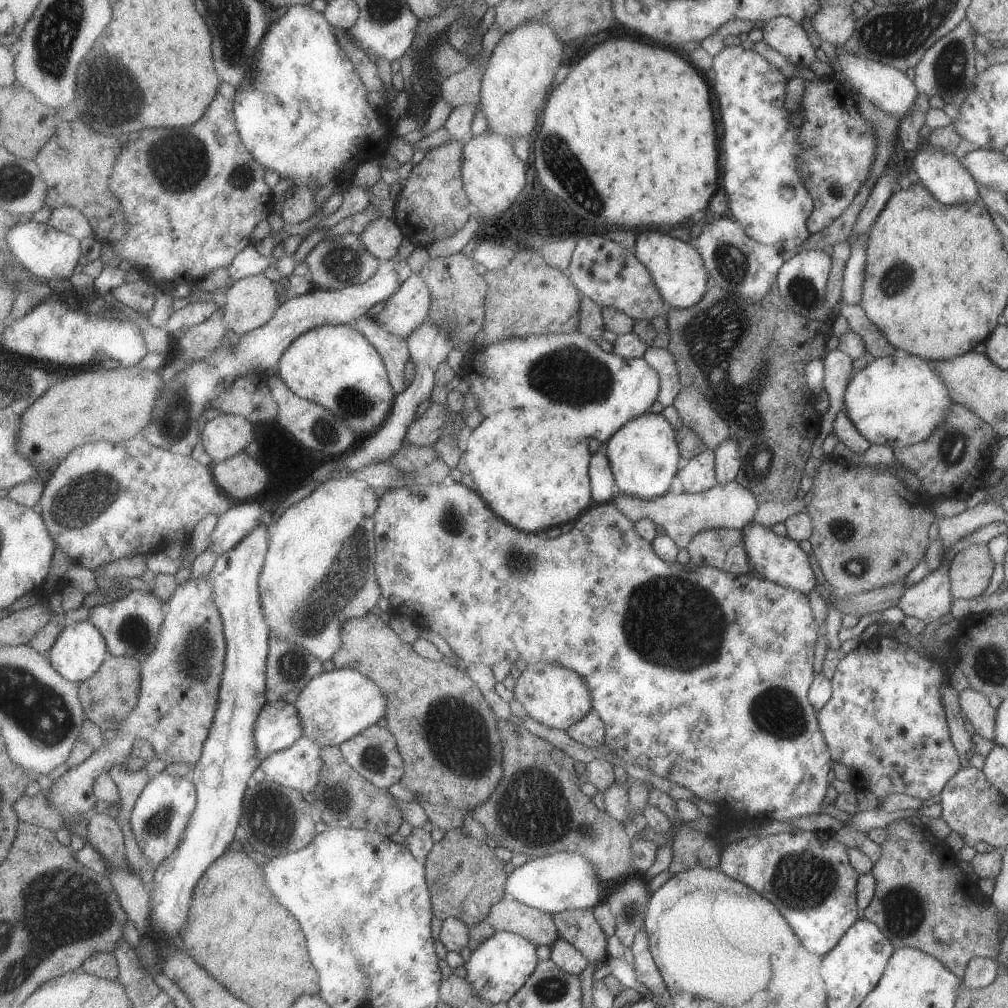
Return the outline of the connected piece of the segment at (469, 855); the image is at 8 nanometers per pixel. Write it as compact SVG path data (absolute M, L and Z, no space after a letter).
M463 830L446 831L446 835L434 844L429 853L426 865L426 877L432 894L432 909L436 918L446 921L449 917L464 920L470 927L487 920L492 906L507 898L506 886L508 884L507 870L497 854L485 840L477 840Z

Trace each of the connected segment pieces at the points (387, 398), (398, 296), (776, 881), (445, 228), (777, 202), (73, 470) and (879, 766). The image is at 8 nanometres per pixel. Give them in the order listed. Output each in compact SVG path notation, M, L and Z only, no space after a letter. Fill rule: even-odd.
M350 324L323 325L297 337L281 357L279 375L270 375L268 383L279 403L280 416L276 421L307 448L325 452L327 456L341 456L375 433L391 416L397 396L381 353L361 331Z
M412 273L402 284L401 288L392 294L383 310L375 317L392 333L407 338L410 332L422 322L429 320L432 305L432 292L420 273Z
M783 831L777 834L762 834L758 832L756 835L748 836L743 839L739 839L732 843L722 844L720 849L720 859L718 868L723 871L723 874L729 876L733 880L746 884L750 889L759 892L761 896L765 896L767 900L771 900L771 904L785 916L785 920L789 922L790 929L797 935L797 938L801 941L801 944L810 952L822 957L827 954L829 950L839 942L842 934L857 920L857 903L856 903L856 880L859 877L858 872L851 866L848 859L847 848L841 843L837 842L833 836L835 832L821 832L810 833L809 831Z
M451 139L426 152L422 161L413 166L395 198L393 219L406 238L417 247L427 247L438 240L452 237L469 222L474 207L464 187L464 144L463 141Z
M729 45L724 46L713 58L712 58L712 69L715 73L715 80L710 84L713 87L713 92L717 96L717 104L719 104L719 116L721 116L721 130L723 130L723 136L719 138L721 144L719 144L719 155L718 155L718 168L723 170L721 174L721 184L723 184L723 190L728 198L728 210L732 214L733 220L738 222L738 225L743 229L743 232L752 238L755 242L762 245L772 246L777 250L785 254L786 252L792 251L797 245L805 242L806 238L810 235L810 232L806 227L806 220L809 213L814 207L814 202L810 197L810 194L805 190L802 180L800 178L801 165L796 162L796 156L798 155L798 147L796 146L796 130L792 126L787 124L788 112L784 109L783 101L785 94L785 85L788 81L783 74L769 62L759 55L753 49L745 49L741 45ZM781 188L791 188L793 190L793 196L790 198L781 197Z
M143 434L127 442L89 443L73 449L46 481L40 504L56 551L67 553L76 564L94 573L103 565L122 558L161 552L171 543L189 542L205 516L214 514L220 518L233 507L227 491L216 481L212 466L157 448L149 444Z
M876 634L867 640L860 641L857 647L849 653L841 655L833 676L830 678L829 700L816 712L816 717L820 731L823 733L824 741L829 749L831 761L844 764L849 768L849 780L855 791L868 790L876 798L881 798L880 800L883 800L888 794L902 794L923 801L931 798L931 796L937 796L949 778L960 769L959 754L951 742L942 700L940 699L940 682L943 677L945 677L945 667L940 660L933 656L921 656L917 654L917 651L901 644L891 636Z

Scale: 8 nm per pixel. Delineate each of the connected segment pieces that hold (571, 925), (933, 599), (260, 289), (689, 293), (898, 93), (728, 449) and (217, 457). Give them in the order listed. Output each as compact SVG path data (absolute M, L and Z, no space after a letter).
M592 909L555 913L554 921L560 936L575 945L588 963L598 965L607 958L606 934L593 916Z
M985 526L980 527L960 540L957 540L957 542L951 545L949 550L945 551L945 554L943 554L943 560L941 560L939 568L927 573L914 585L907 586L897 604L897 606L904 612L904 616L914 616L927 625L929 622L937 620L948 612L952 599L950 594L948 566L951 563L954 554L970 545L985 545Z
M261 273L257 276L246 276L230 286L223 306L224 319L228 328L236 333L236 337L251 333L272 320L283 303L283 298L277 293L276 284L269 275Z
M643 230L637 234L634 255L649 271L663 302L667 302L671 308L693 306L705 294L705 281L708 276L701 255L691 243L682 242L670 234L661 234L657 230Z
M837 47L834 57L833 73L843 74L844 79L852 87L855 95L861 94L864 96L867 106L896 116L898 122L905 114L909 113L918 92L913 81L909 80L903 71L874 60L869 60L867 57L860 57L857 53L840 51Z
M727 437L713 450L716 482L719 484L735 481L741 466L741 453L738 444Z
M221 412L205 422L201 440L214 463L233 458L253 442L255 425L244 416Z

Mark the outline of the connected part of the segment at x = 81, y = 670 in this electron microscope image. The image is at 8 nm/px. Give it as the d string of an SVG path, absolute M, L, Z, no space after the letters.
M91 619L69 624L50 650L49 660L67 680L81 684L97 674L105 659L111 655L107 639Z

